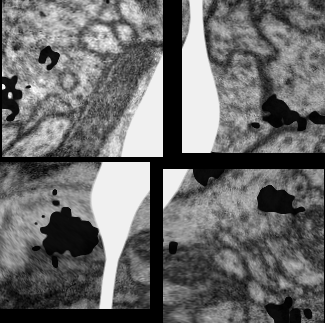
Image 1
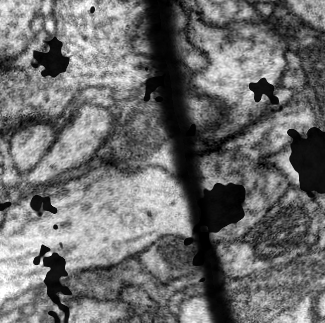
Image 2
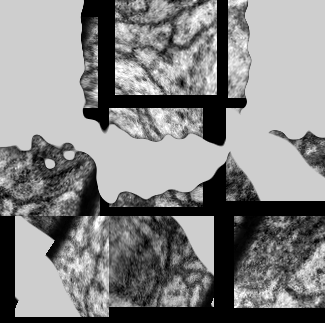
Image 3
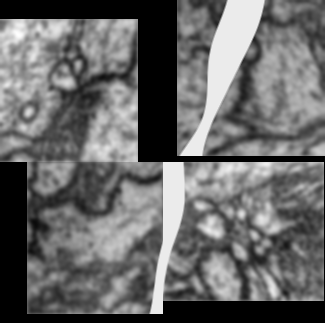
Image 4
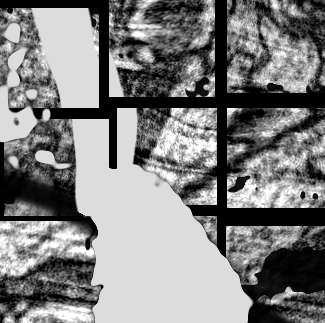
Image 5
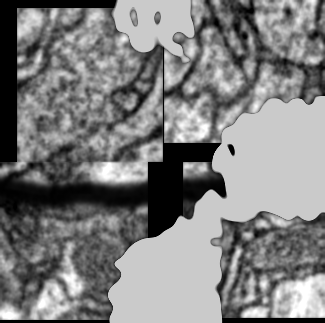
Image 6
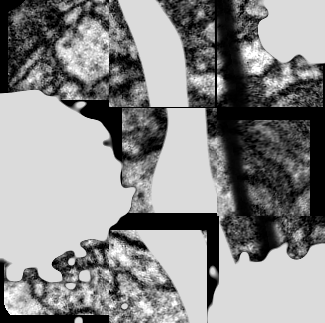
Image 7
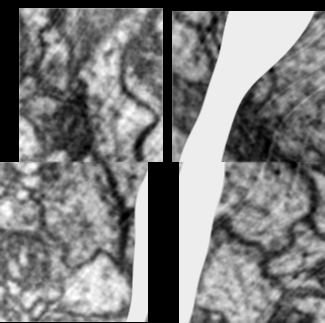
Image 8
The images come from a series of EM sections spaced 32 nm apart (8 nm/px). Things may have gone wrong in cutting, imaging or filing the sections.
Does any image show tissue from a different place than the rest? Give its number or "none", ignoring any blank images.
3

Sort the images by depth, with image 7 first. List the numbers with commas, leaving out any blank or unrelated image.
7, 6, 8, 4, 1, 5, 2

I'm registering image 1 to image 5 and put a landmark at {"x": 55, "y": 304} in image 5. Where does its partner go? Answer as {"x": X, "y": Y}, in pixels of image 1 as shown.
{"x": 66, "y": 302}

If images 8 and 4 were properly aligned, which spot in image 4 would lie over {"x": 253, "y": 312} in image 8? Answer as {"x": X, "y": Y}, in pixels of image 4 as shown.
{"x": 291, "y": 48}

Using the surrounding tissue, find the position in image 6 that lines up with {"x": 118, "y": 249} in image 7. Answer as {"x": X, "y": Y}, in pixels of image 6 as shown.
{"x": 138, "y": 134}

